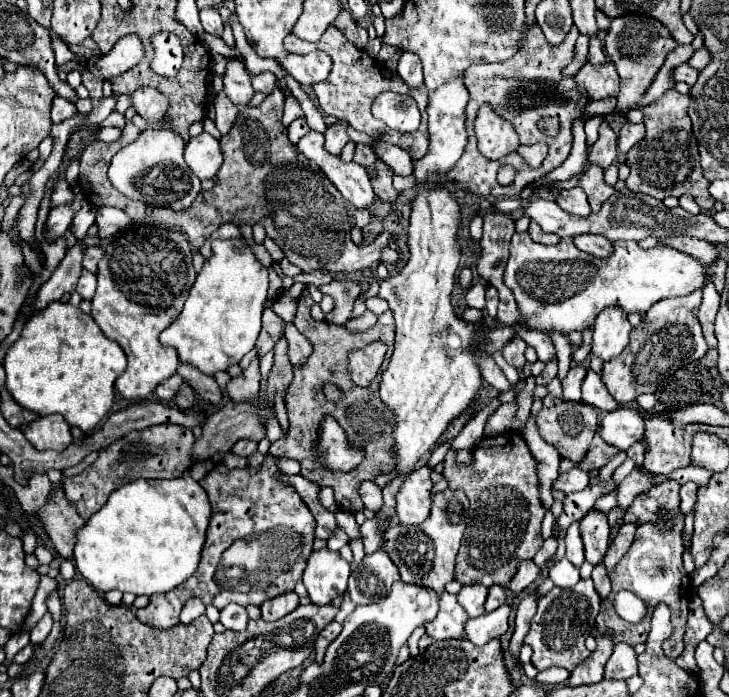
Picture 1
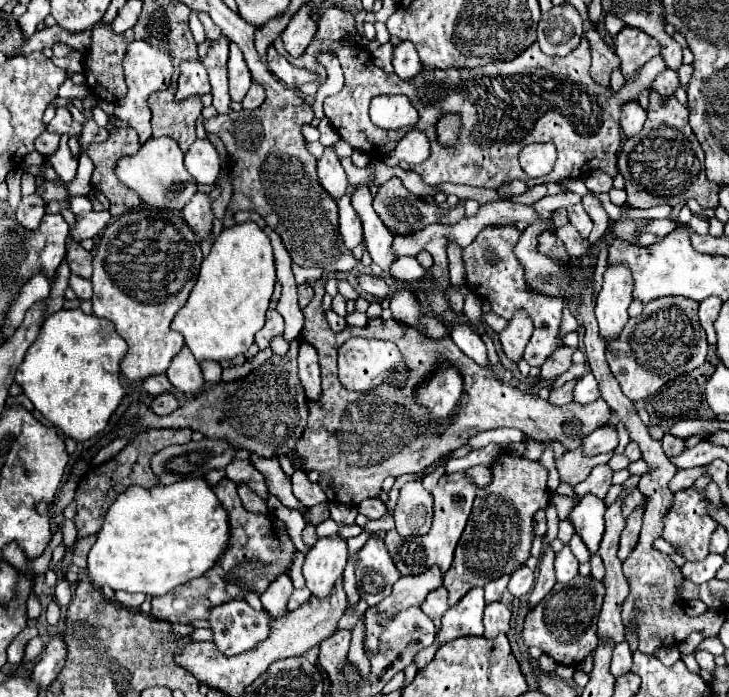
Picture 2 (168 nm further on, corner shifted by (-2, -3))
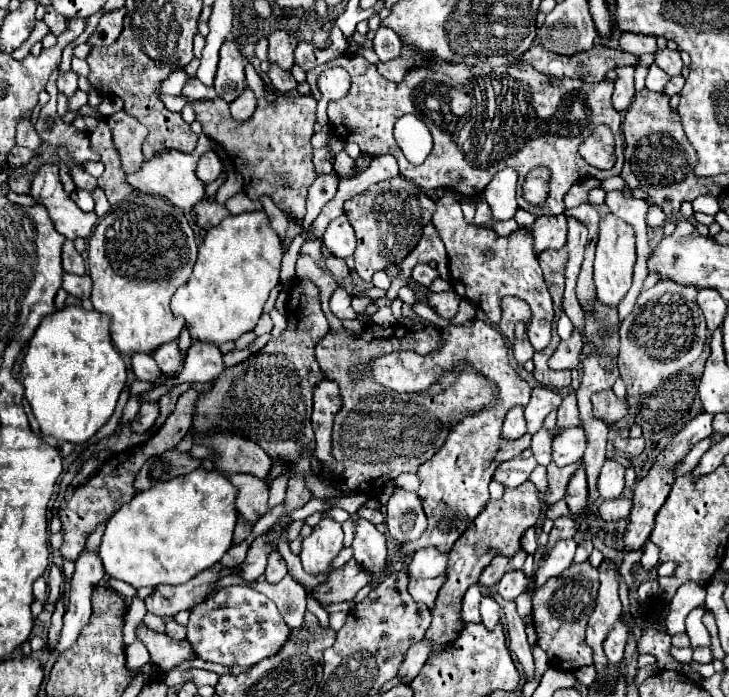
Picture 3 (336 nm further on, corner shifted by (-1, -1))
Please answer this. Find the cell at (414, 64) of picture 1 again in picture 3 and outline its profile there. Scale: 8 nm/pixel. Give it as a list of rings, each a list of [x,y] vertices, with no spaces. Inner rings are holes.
[[[382,26],[374,36],[374,52],[378,54],[378,58],[384,62],[394,60],[396,56],[400,56],[400,50],[402,50],[400,36],[394,30]]]

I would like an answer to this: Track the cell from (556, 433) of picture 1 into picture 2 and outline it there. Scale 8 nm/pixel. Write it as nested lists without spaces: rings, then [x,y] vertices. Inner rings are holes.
[[[315,284],[313,288],[315,288],[315,296],[309,302],[309,306],[303,308],[305,326],[301,336],[317,348],[319,362],[321,362],[323,392],[317,402],[307,400],[309,424],[301,440],[297,442],[297,452],[303,458],[305,472],[317,470],[321,474],[319,486],[327,494],[329,502],[355,508],[365,498],[379,496],[381,484],[387,476],[421,472],[423,468],[431,466],[435,460],[461,448],[475,434],[491,428],[501,428],[501,426],[519,428],[523,434],[535,440],[561,442],[567,450],[575,450],[581,446],[583,438],[589,436],[589,432],[605,426],[611,418],[611,408],[603,398],[591,404],[577,404],[577,402],[569,406],[549,404],[543,398],[523,394],[519,388],[499,382],[491,370],[483,370],[481,366],[473,364],[473,360],[469,360],[453,344],[451,338],[433,340],[433,344],[421,344],[421,336],[415,328],[409,328],[395,320],[387,322],[383,318],[375,318],[367,322],[367,326],[363,328],[347,326],[345,330],[335,334],[329,330],[321,308],[321,298],[325,294],[323,284]],[[351,336],[395,342],[407,364],[407,382],[397,388],[381,384],[371,392],[351,392],[343,388],[337,378],[337,348]],[[437,352],[441,352],[443,356],[449,356],[449,360],[453,360],[453,364],[457,364],[457,368],[461,368],[461,374],[465,376],[465,396],[461,398],[459,412],[453,416],[453,420],[449,420],[449,426],[445,422],[445,428],[441,424],[433,424],[425,408],[417,408],[417,404],[413,404],[413,388],[417,386],[417,380],[421,380],[421,376],[429,372],[429,364],[433,364],[433,356],[437,356]],[[321,426],[325,426],[329,432],[327,440],[331,448],[319,448],[311,442],[311,436],[309,436],[311,430],[317,430]]]

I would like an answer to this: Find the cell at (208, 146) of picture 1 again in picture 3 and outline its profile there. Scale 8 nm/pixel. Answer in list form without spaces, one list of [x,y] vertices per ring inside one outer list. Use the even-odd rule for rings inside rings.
[[[208,150],[208,152],[200,158],[196,170],[198,170],[198,172],[196,172],[198,178],[200,178],[204,184],[210,184],[210,182],[214,182],[214,180],[218,178],[218,174],[222,172],[222,162],[220,162],[220,158],[218,158],[218,154],[216,154],[214,150]]]

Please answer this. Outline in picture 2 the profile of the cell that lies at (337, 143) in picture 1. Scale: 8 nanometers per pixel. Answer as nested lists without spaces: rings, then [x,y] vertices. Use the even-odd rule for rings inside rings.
[[[327,146],[323,156],[317,160],[317,172],[319,172],[319,180],[321,186],[333,196],[333,198],[341,198],[349,186],[347,176],[341,168],[339,156],[335,152],[333,146]]]

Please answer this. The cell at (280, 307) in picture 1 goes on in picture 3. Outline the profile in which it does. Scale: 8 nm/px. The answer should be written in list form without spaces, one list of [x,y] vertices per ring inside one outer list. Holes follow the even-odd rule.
[[[262,196],[262,198],[260,198],[260,204],[262,204],[262,208],[266,210],[272,228],[278,232],[278,236],[284,238],[284,230],[286,230],[286,226],[288,226],[288,220],[284,218],[284,212],[282,212],[282,210],[272,202],[272,198],[268,198],[268,196]]]

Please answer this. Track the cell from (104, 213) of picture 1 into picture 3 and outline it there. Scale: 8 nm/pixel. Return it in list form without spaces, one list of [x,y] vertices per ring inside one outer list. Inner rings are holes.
[[[46,162],[36,172],[30,184],[30,196],[48,210],[56,230],[68,240],[88,238],[98,222],[98,216],[94,212],[84,214],[64,192],[56,164]]]

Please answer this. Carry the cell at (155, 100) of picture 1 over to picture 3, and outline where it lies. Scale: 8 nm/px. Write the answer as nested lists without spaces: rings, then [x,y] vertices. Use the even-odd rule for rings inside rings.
[[[126,112],[112,114],[112,116],[108,116],[106,122],[112,130],[112,140],[114,140],[114,148],[120,154],[122,170],[126,174],[140,170],[142,164],[144,164],[144,156],[142,156],[142,150],[140,150],[142,140],[146,136],[144,126],[140,126],[140,122],[136,122]]]

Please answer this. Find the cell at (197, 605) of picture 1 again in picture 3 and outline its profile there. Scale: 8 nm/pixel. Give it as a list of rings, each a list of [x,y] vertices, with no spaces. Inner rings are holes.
[[[136,640],[132,646],[126,648],[126,664],[128,664],[128,666],[140,668],[140,666],[144,666],[146,662],[150,662],[150,654],[148,654],[146,646],[144,646],[140,640]]]

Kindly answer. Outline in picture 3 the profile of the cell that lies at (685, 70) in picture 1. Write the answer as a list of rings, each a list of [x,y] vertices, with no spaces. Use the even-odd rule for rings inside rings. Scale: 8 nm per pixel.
[[[652,64],[648,70],[648,76],[646,76],[646,88],[652,92],[662,92],[668,80],[670,80],[670,76],[664,74],[664,70],[660,70],[656,64]]]

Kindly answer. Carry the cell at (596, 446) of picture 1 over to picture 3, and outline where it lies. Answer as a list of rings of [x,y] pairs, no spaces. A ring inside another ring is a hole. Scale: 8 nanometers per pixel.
[[[582,462],[572,464],[572,466],[564,466],[564,468],[558,468],[558,466],[552,466],[552,464],[546,466],[548,490],[546,490],[546,496],[542,496],[542,502],[546,506],[556,504],[564,496],[564,490],[568,486],[568,478],[572,478],[572,474],[576,472],[576,466],[582,466]]]

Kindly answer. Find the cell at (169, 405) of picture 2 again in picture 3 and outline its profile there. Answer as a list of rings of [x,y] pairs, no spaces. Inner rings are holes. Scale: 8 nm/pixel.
[[[144,402],[144,406],[136,414],[136,418],[130,422],[130,430],[136,434],[144,434],[154,424],[158,414],[160,414],[160,408],[156,402]]]

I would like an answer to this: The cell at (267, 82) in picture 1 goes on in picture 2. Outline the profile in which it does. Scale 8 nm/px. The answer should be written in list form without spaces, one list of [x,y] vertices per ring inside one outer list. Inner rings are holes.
[[[253,82],[241,104],[243,104],[243,108],[259,108],[263,102],[265,102],[265,90],[261,84]]]

